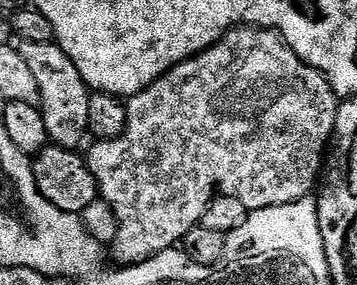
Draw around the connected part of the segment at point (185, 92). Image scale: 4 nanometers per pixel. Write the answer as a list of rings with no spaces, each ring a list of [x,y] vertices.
[[[242,25],[230,30],[229,34],[224,35],[215,46],[208,47],[206,51],[201,51],[200,54],[173,67],[162,79],[157,79],[152,87],[136,96],[135,103],[137,111],[135,107],[128,132],[118,139],[94,142],[94,147],[90,149],[89,155],[87,154],[89,168],[97,179],[100,198],[106,199],[117,210],[115,215],[120,227],[113,243],[113,255],[120,266],[141,264],[153,259],[160,251],[176,248],[185,236],[202,222],[203,217],[208,216],[211,204],[218,196],[237,198],[249,208],[250,212],[310,198],[318,186],[317,178],[320,175],[322,178],[323,168],[327,163],[327,152],[335,129],[335,113],[339,109],[339,96],[329,84],[329,80],[320,71],[303,62],[278,32]]]

